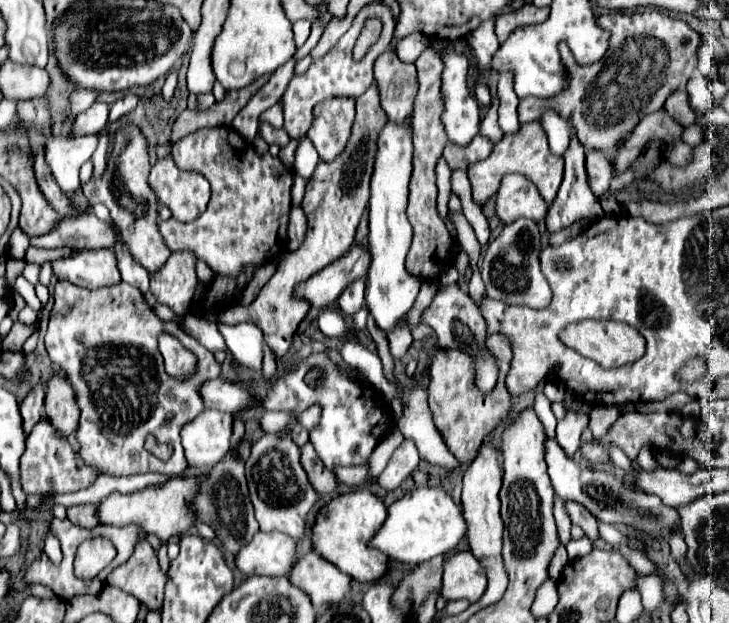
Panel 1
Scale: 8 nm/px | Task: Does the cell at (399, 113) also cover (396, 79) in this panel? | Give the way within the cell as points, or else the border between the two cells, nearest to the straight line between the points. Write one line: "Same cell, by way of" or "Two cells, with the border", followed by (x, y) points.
Same cell, by way of (396, 97)

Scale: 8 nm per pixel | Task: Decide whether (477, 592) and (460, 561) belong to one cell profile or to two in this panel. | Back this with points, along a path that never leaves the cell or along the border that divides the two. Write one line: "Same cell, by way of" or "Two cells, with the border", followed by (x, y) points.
Same cell, by way of (466, 579)

